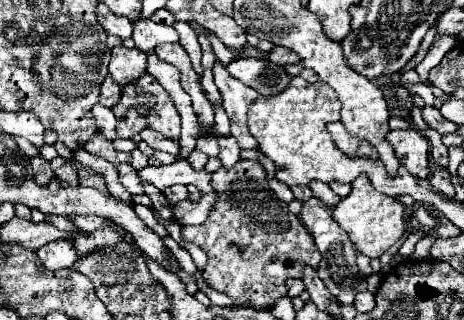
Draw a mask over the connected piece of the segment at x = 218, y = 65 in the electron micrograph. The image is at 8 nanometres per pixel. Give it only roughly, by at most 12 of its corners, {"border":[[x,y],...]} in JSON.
{"border":[[214,62],[214,82],[242,150],[258,148],[246,112],[260,94]]}

